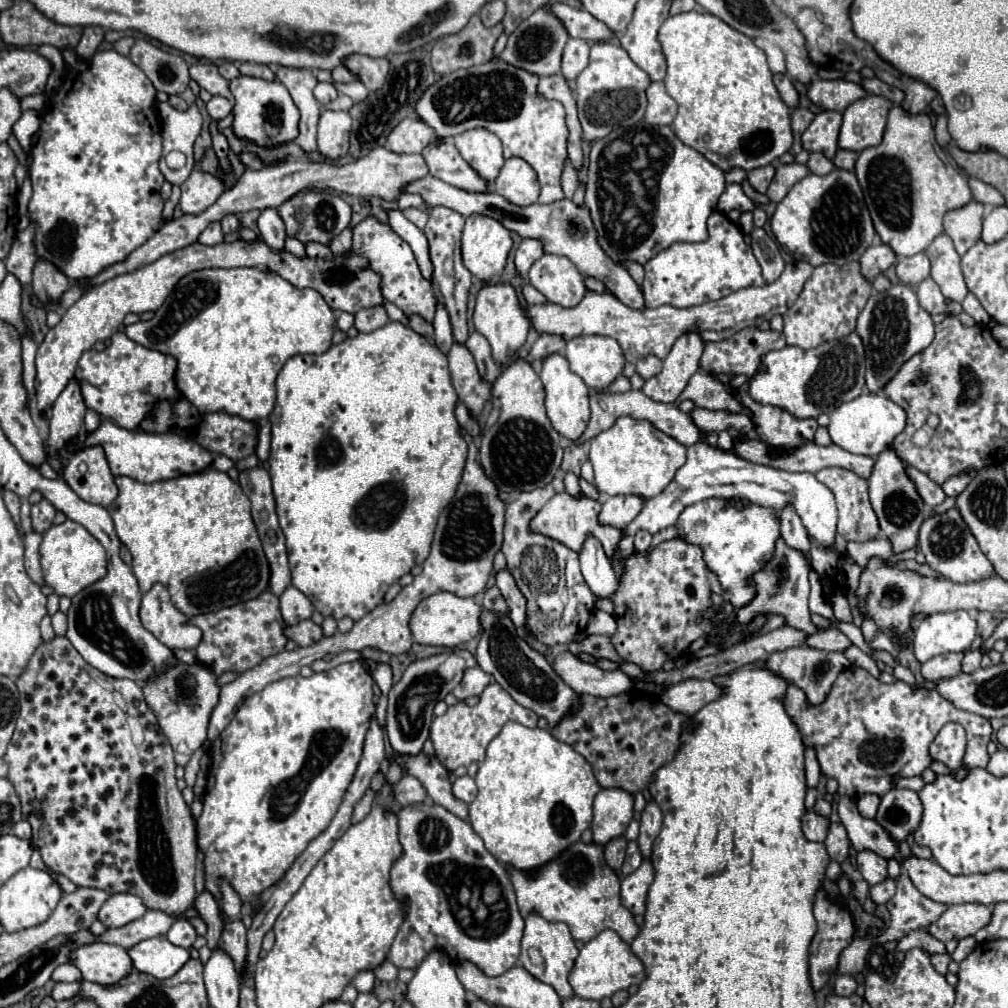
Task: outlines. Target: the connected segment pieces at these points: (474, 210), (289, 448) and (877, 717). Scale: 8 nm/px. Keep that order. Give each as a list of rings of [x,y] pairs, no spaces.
[[[429,174],[425,178],[421,178],[419,182],[413,182],[411,186],[407,186],[407,192],[421,194],[429,206],[447,206],[465,218],[471,214],[489,216],[489,218],[495,218],[497,222],[501,222],[507,230],[519,234],[521,238],[537,238],[543,244],[545,254],[559,254],[559,256],[569,258],[583,276],[595,276],[595,278],[603,280],[605,286],[623,304],[627,304],[635,310],[645,310],[645,300],[643,300],[641,288],[635,284],[635,280],[629,276],[629,272],[621,266],[615,266],[615,262],[599,246],[597,230],[593,226],[587,206],[577,206],[573,200],[563,198],[553,204],[531,204],[531,206],[519,208],[495,192],[467,192],[467,190],[455,188],[439,178],[433,178]]]
[[[389,322],[387,326],[375,332],[347,338],[341,344],[331,346],[327,352],[319,356],[313,356],[313,354],[293,356],[279,370],[277,402],[275,402],[275,410],[269,416],[269,422],[271,422],[269,474],[273,480],[273,494],[277,500],[279,524],[287,538],[293,586],[301,590],[311,600],[313,608],[323,616],[331,616],[335,620],[349,616],[351,620],[357,622],[367,612],[383,604],[383,596],[393,582],[397,582],[403,574],[407,574],[415,564],[423,564],[423,560],[427,558],[431,540],[433,540],[435,522],[443,512],[443,508],[451,502],[467,460],[467,444],[459,436],[459,424],[453,414],[455,404],[457,404],[457,394],[451,384],[447,358],[439,352],[435,344],[431,344],[427,338],[415,334],[411,328],[399,322]]]
[[[851,666],[839,674],[823,704],[809,706],[801,690],[797,686],[789,686],[783,706],[793,724],[799,728],[803,744],[807,748],[815,748],[821,772],[839,782],[841,796],[865,794],[867,790],[863,778],[897,776],[917,752],[921,752],[921,758],[925,756],[923,762],[927,766],[927,748],[947,722],[959,722],[967,732],[967,746],[973,750],[973,762],[965,762],[965,766],[987,766],[987,744],[991,740],[989,720],[955,708],[935,688],[919,688],[913,692],[905,682],[895,680],[893,684],[883,684],[867,670]]]

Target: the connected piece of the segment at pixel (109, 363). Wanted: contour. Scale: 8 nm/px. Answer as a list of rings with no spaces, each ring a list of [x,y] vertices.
[[[115,332],[111,344],[101,350],[83,352],[75,378],[81,384],[81,394],[85,406],[95,410],[101,418],[115,422],[125,430],[141,430],[141,422],[153,416],[153,408],[161,400],[175,402],[181,398],[175,384],[177,362],[169,354],[149,350],[125,336],[125,332]]]

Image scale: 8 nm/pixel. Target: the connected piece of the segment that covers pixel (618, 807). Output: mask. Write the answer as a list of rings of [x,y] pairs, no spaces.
[[[605,788],[595,796],[593,802],[593,842],[605,846],[613,838],[625,834],[633,820],[633,796],[625,790]]]

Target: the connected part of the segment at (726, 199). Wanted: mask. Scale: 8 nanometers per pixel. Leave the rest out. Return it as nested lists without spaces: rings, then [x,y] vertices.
[[[727,184],[725,192],[721,194],[719,198],[719,204],[717,204],[717,210],[723,212],[723,214],[729,214],[731,210],[739,210],[739,212],[747,212],[747,210],[753,210],[753,200],[749,200],[745,196],[745,192],[741,190],[739,184]]]

